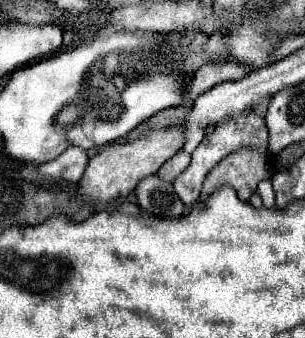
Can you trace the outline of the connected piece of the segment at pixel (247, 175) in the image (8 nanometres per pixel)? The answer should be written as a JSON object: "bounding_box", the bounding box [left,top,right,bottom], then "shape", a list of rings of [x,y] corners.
{"bounding_box":[202,148,272,200],"shape":[[[240,148],[232,152],[220,164],[216,164],[212,172],[208,172],[202,186],[202,198],[228,184],[238,192],[240,200],[248,200],[260,180],[272,178],[272,168],[266,166],[268,158],[270,154],[258,148]]]}

